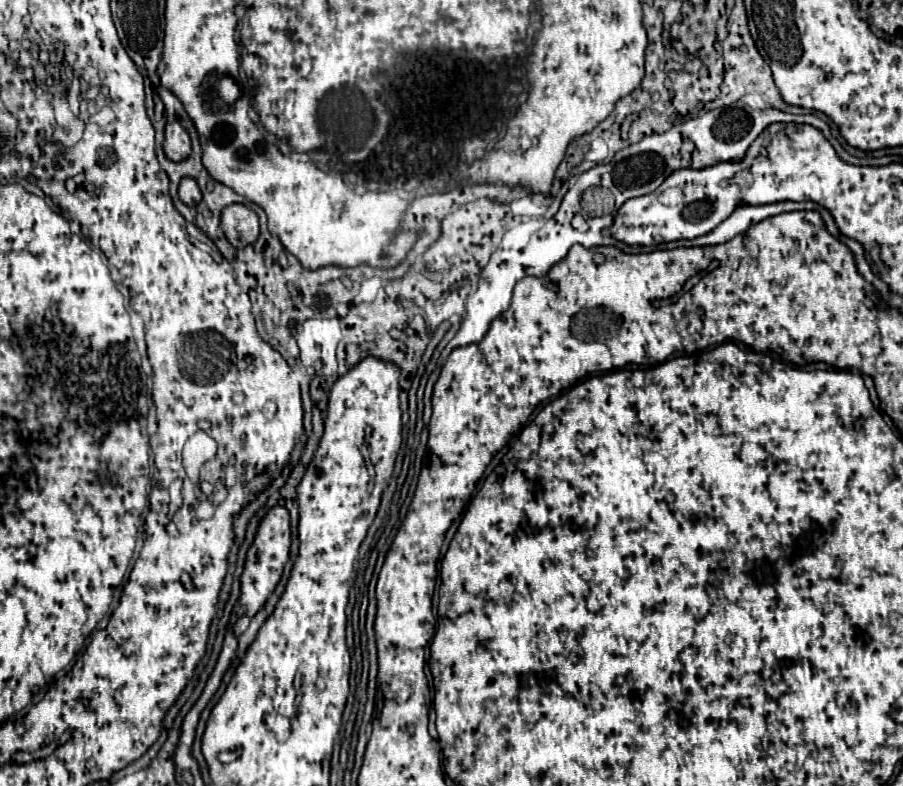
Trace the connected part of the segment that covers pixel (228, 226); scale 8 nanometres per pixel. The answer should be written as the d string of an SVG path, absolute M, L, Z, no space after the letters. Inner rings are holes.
M231 204L221 212L221 230L235 248L243 248L257 240L259 218L251 208L243 204Z

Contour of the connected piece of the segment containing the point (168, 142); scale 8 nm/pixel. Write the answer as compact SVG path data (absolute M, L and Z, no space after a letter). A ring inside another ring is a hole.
M171 120L165 126L165 156L173 162L183 160L191 152L191 138L187 130L179 124L179 120Z

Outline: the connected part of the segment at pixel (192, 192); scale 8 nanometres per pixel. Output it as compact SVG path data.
M183 178L179 184L179 198L187 206L195 206L201 200L201 190L193 178Z

